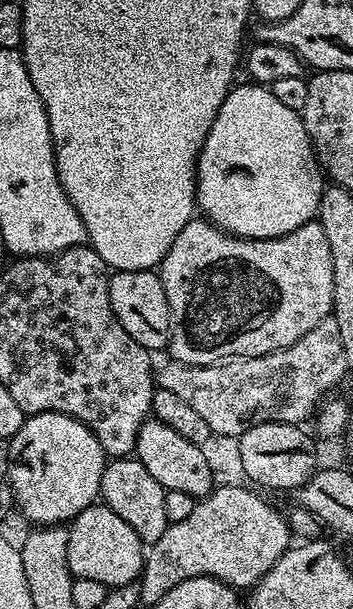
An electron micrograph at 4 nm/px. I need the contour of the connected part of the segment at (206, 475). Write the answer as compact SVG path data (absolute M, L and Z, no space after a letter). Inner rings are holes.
M151 416L141 424L141 432L137 432L133 454L141 464L145 464L145 468L153 475L153 480L157 480L157 484L161 484L164 490L189 492L189 496L198 500L211 493L217 482L205 451L203 446L185 440L185 436L173 432L169 424L161 424Z

